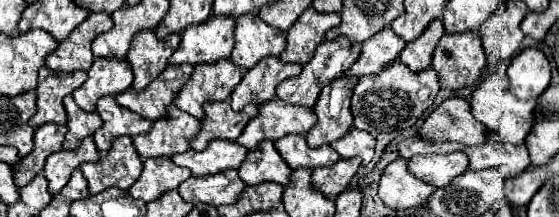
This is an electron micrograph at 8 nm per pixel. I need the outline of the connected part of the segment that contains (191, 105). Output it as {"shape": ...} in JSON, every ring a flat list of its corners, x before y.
{"shape":[[227,58,213,64,197,64,191,80,179,90,173,104,195,118,203,118,201,106,227,100,233,88,241,82,241,76,241,68]]}

